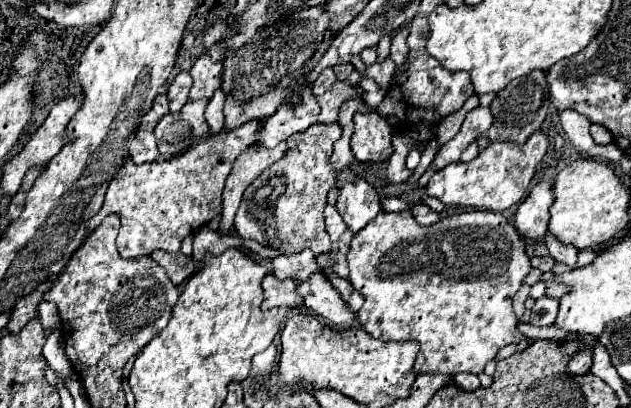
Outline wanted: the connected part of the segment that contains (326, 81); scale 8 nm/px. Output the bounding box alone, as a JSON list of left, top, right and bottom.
[312,67,338,97]

